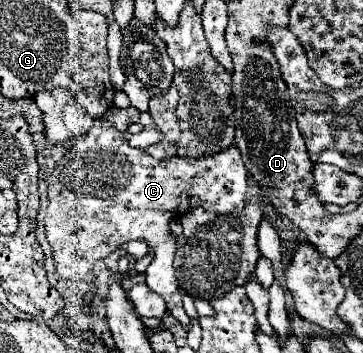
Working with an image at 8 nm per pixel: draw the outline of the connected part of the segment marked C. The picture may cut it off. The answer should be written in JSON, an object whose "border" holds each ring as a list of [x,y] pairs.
{"border":[[[95,119],[89,133],[77,143],[67,143],[65,155],[59,153],[59,159],[55,163],[53,175],[47,185],[47,213],[43,219],[45,227],[45,239],[49,241],[53,249],[53,257],[57,261],[57,267],[61,265],[59,273],[71,273],[71,265],[75,265],[73,271],[77,271],[77,265],[95,265],[97,261],[105,259],[109,253],[123,247],[129,239],[141,239],[145,241],[155,257],[155,264],[150,264],[146,269],[145,283],[155,293],[159,293],[165,299],[167,311],[181,323],[183,331],[189,331],[191,319],[187,317],[183,303],[181,303],[181,291],[173,285],[173,255],[175,255],[175,237],[169,233],[171,219],[178,215],[184,215],[193,207],[209,207],[213,213],[241,213],[245,207],[245,193],[247,193],[247,171],[241,163],[241,155],[237,147],[229,147],[227,151],[215,153],[215,155],[201,155],[201,157],[171,157],[171,159],[153,159],[149,153],[135,149],[129,145],[125,135],[117,131],[109,121]]]}

